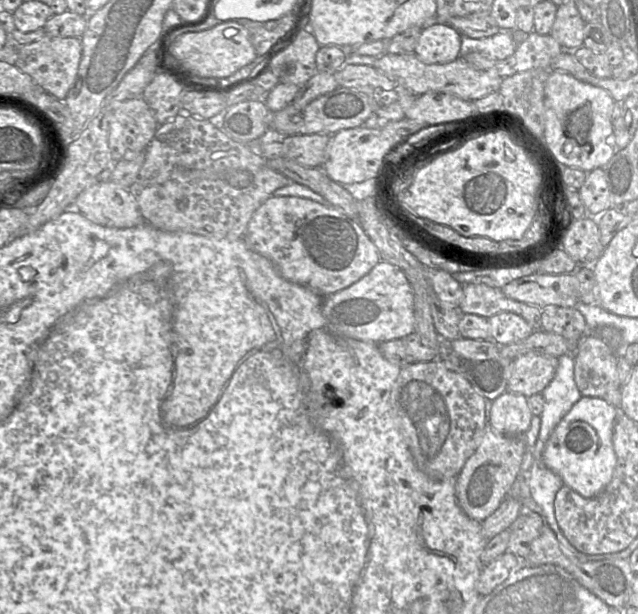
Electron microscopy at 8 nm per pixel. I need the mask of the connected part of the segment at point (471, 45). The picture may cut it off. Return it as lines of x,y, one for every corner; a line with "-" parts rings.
500,31
493,36
480,39
462,36
460,56
479,52
488,59
503,60
515,52
517,45
511,31

